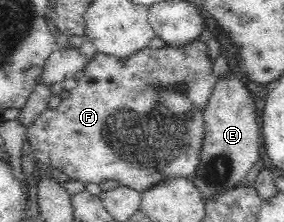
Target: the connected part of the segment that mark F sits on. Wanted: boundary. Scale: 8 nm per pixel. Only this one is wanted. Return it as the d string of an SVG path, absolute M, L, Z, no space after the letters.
M197 38L181 46L145 46L125 58L98 52L86 64L83 74L67 99L54 110L45 108L29 124L26 138L35 161L53 166L85 185L113 179L141 194L153 184L196 172L204 141L205 107L217 81L205 43Z

